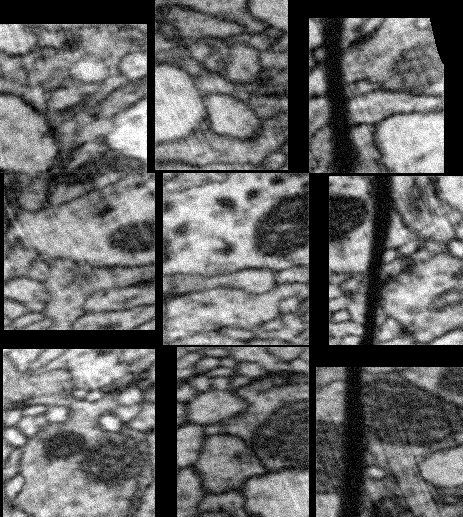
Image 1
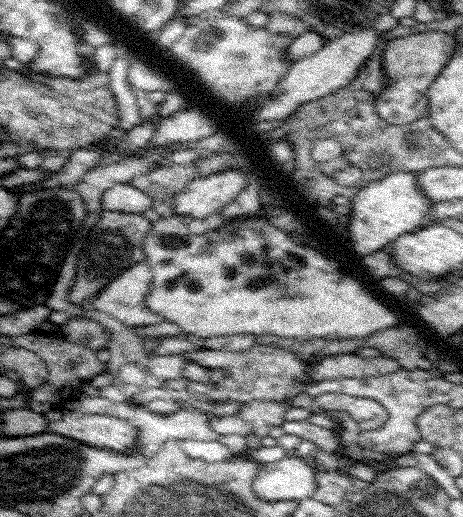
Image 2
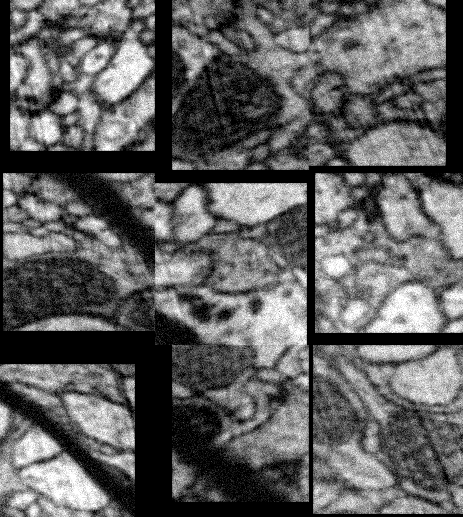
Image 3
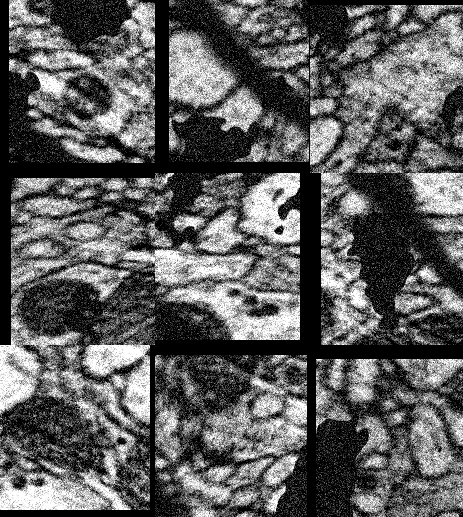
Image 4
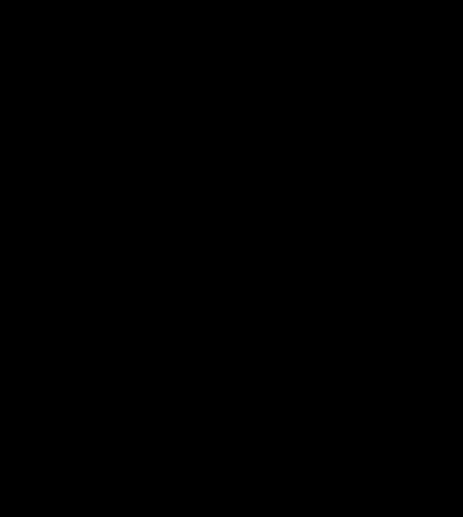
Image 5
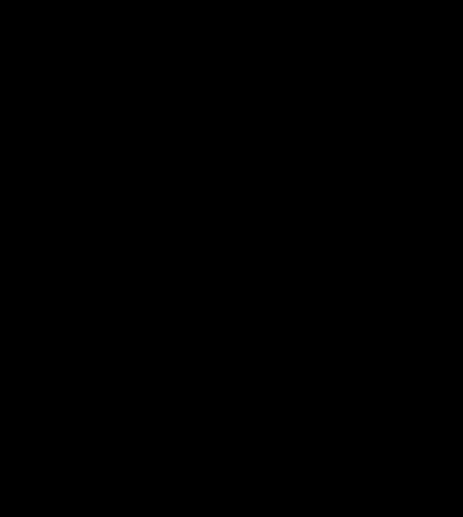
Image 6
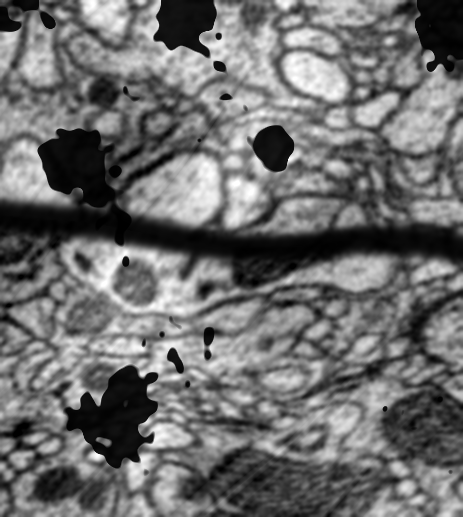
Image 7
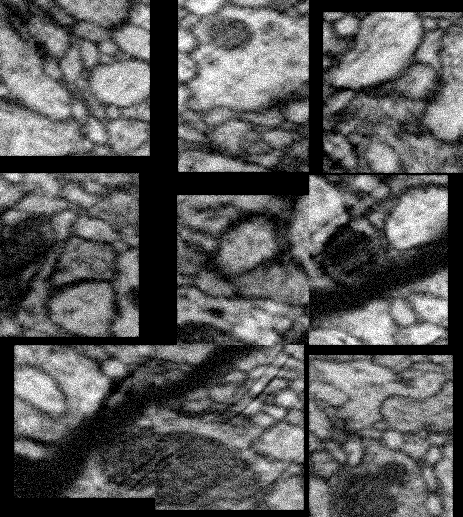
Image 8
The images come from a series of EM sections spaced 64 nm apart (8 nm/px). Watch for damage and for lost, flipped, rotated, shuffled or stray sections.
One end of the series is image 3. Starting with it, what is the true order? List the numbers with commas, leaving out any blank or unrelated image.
3, 4, 7, 1, 8, 2

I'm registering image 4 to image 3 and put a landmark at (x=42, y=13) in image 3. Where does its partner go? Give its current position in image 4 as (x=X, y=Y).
(x=208, y=445)

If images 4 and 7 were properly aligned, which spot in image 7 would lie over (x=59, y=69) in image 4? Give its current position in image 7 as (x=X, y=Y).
(x=122, y=354)

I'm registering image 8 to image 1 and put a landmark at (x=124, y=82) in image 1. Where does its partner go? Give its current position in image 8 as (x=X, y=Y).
(x=359, y=166)

